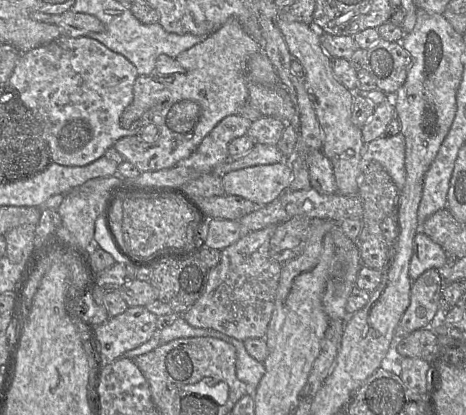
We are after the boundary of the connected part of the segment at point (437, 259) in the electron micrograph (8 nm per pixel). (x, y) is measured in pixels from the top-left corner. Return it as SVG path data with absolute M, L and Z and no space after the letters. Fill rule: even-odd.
M418 232L414 238L413 255L409 266L409 276L416 280L425 271L440 269L449 262L445 250L423 232Z

